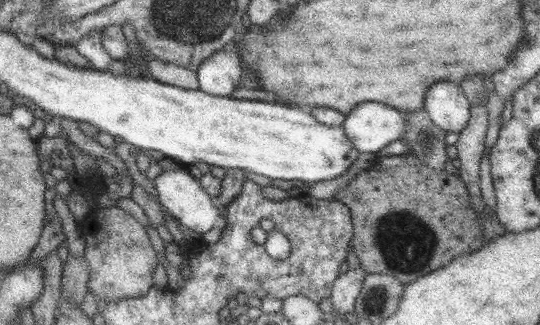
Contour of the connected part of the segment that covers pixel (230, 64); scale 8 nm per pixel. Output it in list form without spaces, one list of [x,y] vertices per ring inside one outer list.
[[[229,47],[216,51],[204,60],[195,71],[199,90],[213,96],[227,97],[239,87],[239,77],[243,73],[237,49]]]

